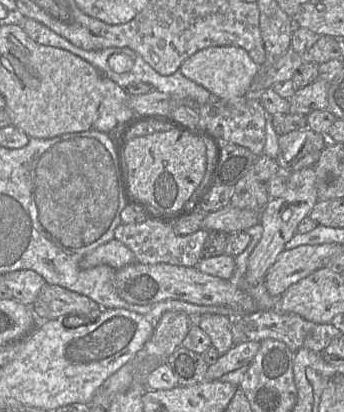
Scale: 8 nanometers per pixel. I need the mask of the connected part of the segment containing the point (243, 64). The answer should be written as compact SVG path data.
M216 46L197 51L181 64L179 70L186 78L202 86L216 98L231 99L248 95L258 72L258 65L240 47Z

